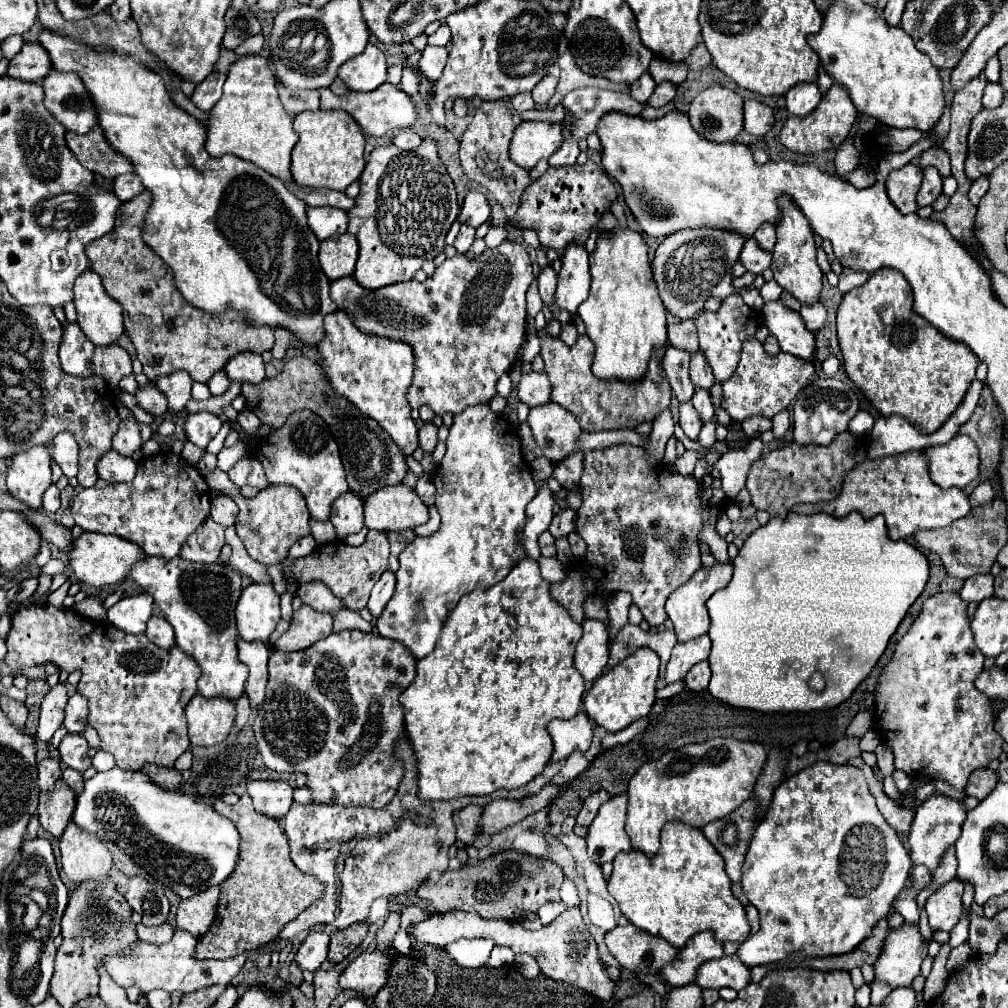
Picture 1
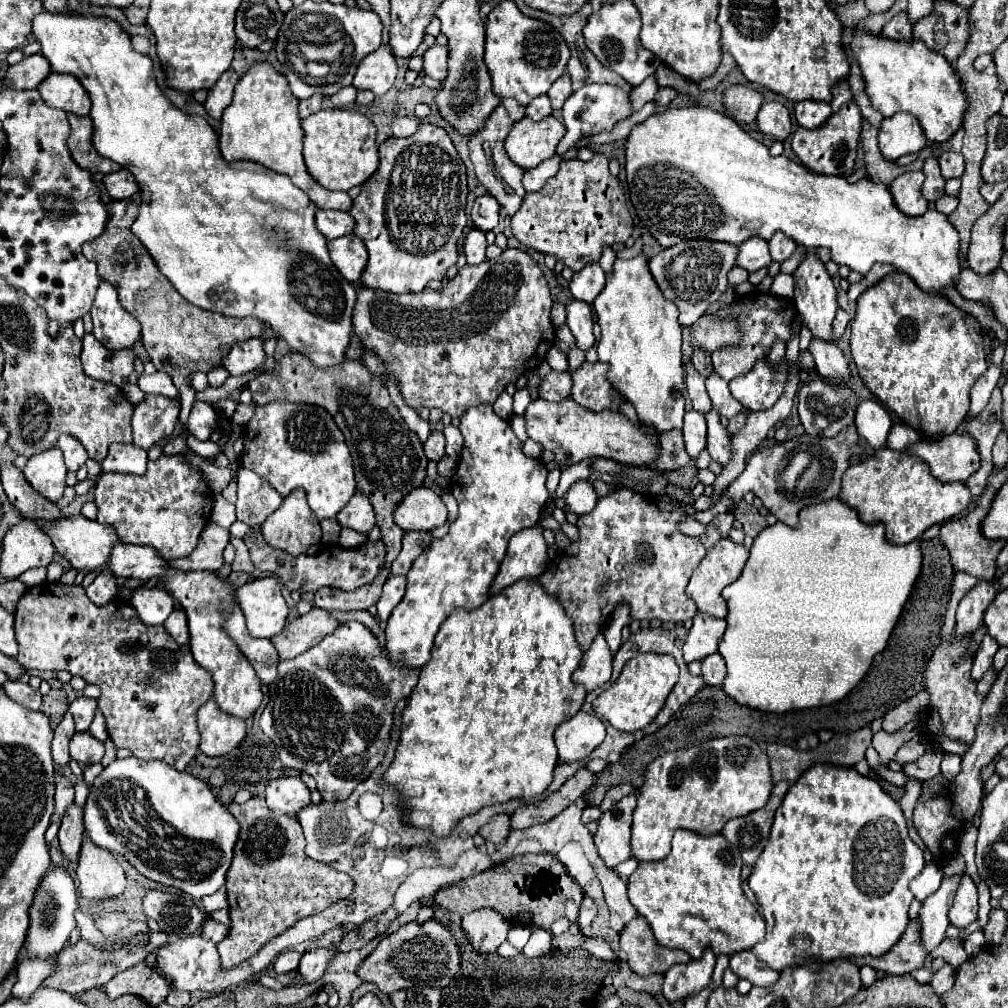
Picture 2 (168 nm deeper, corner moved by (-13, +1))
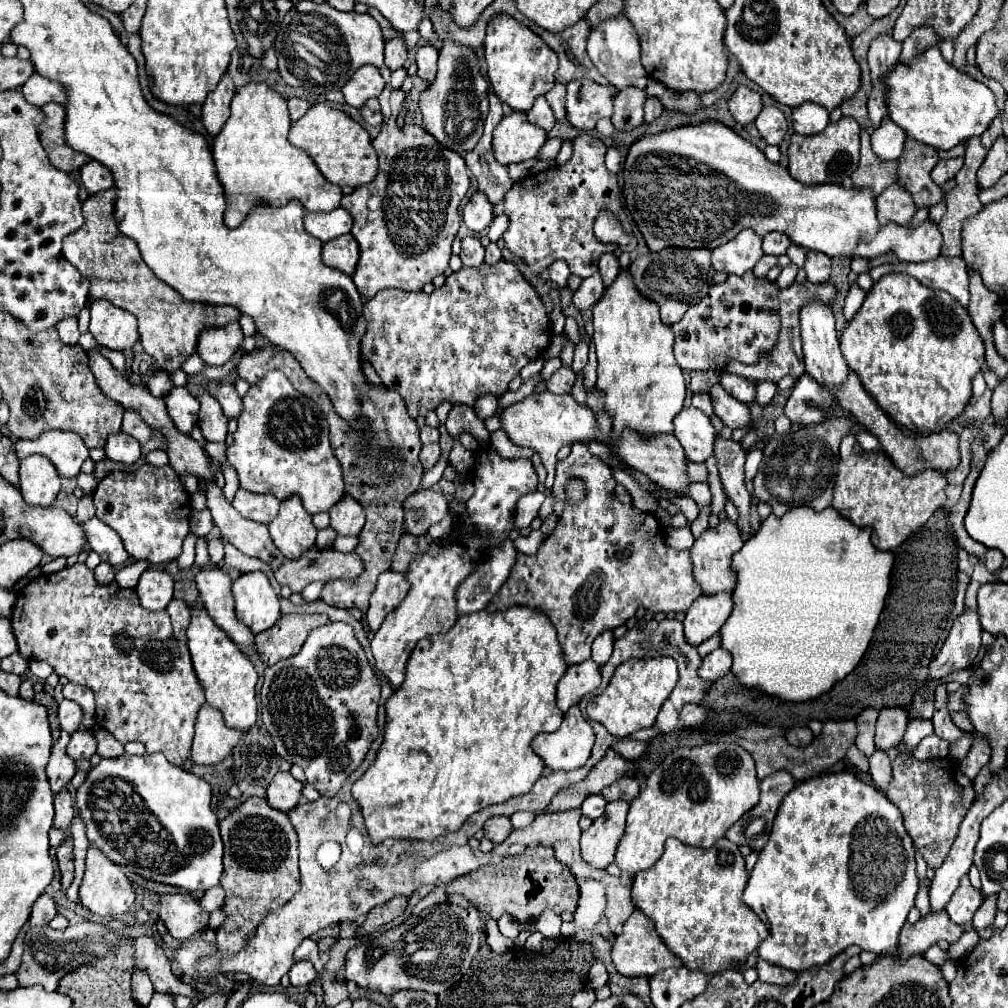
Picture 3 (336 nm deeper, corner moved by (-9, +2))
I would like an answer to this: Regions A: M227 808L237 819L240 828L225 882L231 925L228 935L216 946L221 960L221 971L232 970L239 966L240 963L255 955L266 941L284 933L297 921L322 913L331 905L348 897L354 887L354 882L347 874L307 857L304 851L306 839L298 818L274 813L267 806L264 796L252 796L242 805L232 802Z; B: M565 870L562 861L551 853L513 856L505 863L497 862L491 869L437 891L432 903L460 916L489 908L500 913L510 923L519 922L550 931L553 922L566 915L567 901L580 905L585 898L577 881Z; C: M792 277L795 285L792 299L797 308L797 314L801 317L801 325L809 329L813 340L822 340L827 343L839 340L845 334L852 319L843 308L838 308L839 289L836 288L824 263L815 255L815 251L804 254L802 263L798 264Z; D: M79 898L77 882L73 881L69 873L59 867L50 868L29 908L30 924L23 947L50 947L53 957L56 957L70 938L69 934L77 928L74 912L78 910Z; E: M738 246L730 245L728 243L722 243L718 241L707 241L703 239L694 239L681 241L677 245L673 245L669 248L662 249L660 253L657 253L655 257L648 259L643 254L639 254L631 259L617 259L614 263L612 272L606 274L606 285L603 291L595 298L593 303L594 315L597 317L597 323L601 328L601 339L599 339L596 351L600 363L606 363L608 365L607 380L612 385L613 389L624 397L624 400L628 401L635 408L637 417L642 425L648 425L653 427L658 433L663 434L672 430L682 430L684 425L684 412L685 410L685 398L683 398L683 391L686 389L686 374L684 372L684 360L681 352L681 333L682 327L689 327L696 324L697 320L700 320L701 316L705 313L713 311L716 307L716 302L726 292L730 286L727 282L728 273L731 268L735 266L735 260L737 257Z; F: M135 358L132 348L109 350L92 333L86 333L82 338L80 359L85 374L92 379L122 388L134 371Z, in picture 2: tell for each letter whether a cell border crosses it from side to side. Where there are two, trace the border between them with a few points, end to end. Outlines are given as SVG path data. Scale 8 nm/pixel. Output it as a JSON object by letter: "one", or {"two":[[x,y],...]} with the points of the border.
{"A":"one","B":"one","C":{"two":[[838,308],[832,323],[832,335],[835,340]]},"D":"one","E":{"two":[[648,259],[648,271],[661,293],[678,310],[677,322],[681,327]]},"F":"one"}

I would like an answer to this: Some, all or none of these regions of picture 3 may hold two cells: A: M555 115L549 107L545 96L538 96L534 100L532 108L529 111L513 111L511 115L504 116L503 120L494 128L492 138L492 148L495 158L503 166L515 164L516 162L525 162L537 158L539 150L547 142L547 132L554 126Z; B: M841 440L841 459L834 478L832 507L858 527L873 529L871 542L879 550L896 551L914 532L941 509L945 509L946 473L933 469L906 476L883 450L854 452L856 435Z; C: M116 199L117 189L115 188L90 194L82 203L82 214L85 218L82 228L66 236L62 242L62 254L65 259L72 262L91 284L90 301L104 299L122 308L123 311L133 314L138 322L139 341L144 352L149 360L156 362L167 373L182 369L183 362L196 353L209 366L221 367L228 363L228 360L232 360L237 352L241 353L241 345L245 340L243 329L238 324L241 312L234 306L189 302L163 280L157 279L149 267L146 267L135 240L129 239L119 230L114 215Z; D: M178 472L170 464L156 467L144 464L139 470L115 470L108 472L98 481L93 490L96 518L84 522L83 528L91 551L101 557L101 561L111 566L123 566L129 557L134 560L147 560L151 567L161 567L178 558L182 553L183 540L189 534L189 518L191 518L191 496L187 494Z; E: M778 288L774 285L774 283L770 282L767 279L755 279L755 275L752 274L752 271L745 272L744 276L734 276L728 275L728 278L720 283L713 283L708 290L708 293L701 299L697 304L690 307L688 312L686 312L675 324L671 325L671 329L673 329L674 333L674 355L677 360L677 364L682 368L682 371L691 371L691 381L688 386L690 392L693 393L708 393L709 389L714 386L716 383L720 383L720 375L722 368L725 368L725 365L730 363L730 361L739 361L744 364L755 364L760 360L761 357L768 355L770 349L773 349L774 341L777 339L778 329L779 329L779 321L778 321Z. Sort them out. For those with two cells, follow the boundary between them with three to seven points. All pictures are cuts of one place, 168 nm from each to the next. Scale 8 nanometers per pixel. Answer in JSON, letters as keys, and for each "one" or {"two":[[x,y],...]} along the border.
{"A":{"two":[[527,113],[527,119],[546,132]]},"B":"one","C":{"two":[[237,322],[232,321],[223,326],[207,328],[199,336],[196,346],[197,352]]},"D":{"two":[[96,517],[106,523],[120,537],[121,545],[130,556]]},"E":{"two":[[691,371],[695,369],[713,369],[720,373]]}}

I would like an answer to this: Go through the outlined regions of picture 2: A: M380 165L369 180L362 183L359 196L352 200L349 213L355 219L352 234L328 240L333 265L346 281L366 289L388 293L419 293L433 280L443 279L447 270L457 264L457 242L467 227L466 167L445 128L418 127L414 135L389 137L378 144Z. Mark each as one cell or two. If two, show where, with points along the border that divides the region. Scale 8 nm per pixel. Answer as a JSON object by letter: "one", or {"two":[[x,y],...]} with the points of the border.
{"A":{"two":[[352,234],[354,233],[362,241],[367,251],[366,264],[356,284]]}}

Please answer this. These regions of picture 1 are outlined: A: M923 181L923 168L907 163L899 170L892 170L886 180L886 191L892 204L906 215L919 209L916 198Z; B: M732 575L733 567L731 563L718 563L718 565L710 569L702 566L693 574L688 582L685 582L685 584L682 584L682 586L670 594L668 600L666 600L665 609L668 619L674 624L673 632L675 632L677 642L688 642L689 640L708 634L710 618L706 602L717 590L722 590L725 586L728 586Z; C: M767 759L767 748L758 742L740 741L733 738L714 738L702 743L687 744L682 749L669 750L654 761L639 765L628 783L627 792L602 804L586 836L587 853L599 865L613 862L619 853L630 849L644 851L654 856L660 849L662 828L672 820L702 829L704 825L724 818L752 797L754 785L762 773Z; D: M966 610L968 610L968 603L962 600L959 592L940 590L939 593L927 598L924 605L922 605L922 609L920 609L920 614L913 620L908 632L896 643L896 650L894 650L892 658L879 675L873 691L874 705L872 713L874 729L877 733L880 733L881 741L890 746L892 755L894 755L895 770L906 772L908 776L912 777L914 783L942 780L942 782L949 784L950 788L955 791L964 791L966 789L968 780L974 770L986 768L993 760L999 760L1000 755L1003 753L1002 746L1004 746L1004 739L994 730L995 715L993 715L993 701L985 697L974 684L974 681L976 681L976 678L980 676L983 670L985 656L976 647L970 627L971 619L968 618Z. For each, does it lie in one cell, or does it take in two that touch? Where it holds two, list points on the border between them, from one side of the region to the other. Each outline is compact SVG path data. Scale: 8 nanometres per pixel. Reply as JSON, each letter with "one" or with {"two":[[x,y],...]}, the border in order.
{"A":"one","B":"one","C":{"two":[[626,793],[624,829],[632,848]]},"D":"one"}

